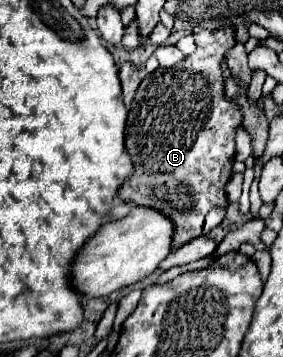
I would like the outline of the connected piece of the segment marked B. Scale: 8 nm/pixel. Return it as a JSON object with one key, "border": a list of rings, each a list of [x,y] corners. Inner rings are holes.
{"border":[[[196,26],[192,36],[196,43],[195,54],[175,68],[157,68],[155,72],[147,74],[135,92],[125,128],[125,152],[131,156],[135,172],[119,188],[119,200],[131,200],[133,206],[145,206],[163,212],[175,224],[173,250],[177,250],[187,240],[209,234],[223,222],[229,204],[225,184],[233,174],[235,130],[241,124],[241,110],[223,96],[221,72],[221,60],[237,44],[235,30],[203,30]]]}

